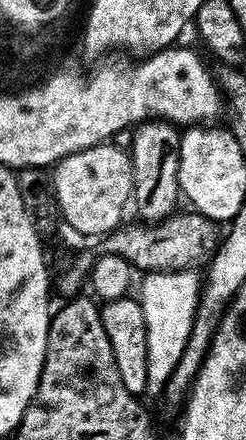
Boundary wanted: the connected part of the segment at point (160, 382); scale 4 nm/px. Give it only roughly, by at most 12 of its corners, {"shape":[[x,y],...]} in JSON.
{"shape":[[193,268],[147,272],[147,390],[161,394],[198,310]]}

